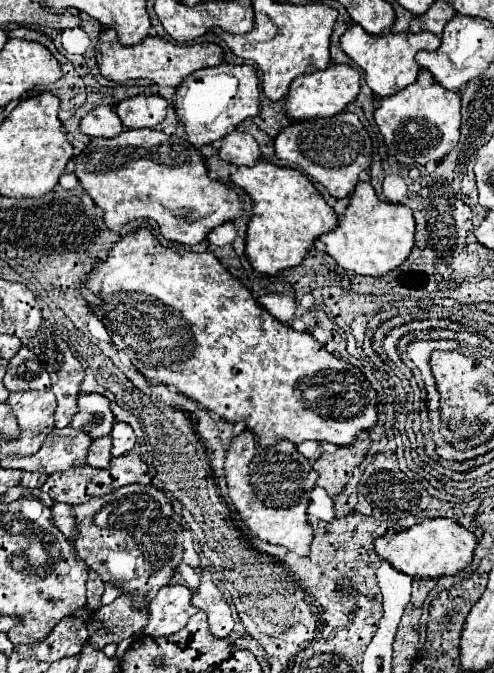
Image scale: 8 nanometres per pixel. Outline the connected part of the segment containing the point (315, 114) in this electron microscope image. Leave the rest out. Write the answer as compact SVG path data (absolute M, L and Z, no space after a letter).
M331 64L325 70L315 70L311 74L297 76L287 94L287 116L293 122L311 120L311 118L331 118L333 114L339 114L347 108L349 102L353 102L359 94L359 72L347 64Z

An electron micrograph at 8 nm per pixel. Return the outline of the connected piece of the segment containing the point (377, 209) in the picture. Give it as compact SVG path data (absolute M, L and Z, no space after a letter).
M359 182L355 186L355 192L351 196L351 202L349 202L345 214L339 220L339 226L333 232L325 234L325 238L321 238L321 242L325 244L327 254L333 256L335 262L341 268L351 270L351 272L361 274L361 276L385 276L391 270L395 270L397 266L401 266L401 262L405 262L405 258L413 250L413 244L415 244L415 220L413 220L413 212L407 206L403 206L403 204L381 202L369 182Z

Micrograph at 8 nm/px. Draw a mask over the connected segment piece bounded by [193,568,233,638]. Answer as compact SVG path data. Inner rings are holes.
M201 568L199 576L201 576L201 584L199 584L199 590L193 592L193 606L207 612L211 634L223 638L233 628L231 604L225 598L225 594L219 590L219 586L215 584L209 568Z

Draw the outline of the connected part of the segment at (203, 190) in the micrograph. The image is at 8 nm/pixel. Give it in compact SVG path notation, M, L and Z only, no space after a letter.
M141 128L141 130L125 130L115 138L93 138L85 146L85 150L75 158L75 166L77 166L75 176L79 178L83 190L93 198L97 206L105 210L105 224L113 232L119 232L131 220L145 216L153 218L159 224L167 240L185 246L195 246L213 228L229 220L235 220L243 210L241 200L229 202L229 188L221 180L209 178L205 160L191 142L179 136L167 136L165 132L159 130Z

